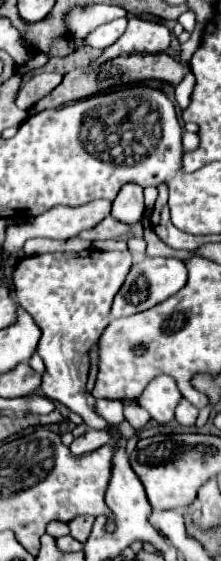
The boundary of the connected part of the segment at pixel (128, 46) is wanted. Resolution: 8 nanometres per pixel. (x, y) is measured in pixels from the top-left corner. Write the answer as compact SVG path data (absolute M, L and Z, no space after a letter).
M129 16L129 26L125 34L103 54L91 62L91 68L105 64L117 56L133 54L133 52L163 52L171 42L171 32L161 22L147 22L137 16Z

